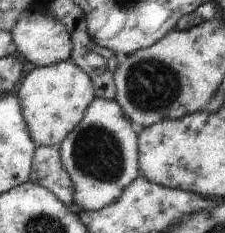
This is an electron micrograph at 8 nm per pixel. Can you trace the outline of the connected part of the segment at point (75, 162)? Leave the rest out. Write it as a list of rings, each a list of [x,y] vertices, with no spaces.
[[[95,98],[86,109],[80,124],[62,141],[59,146],[61,163],[68,173],[73,186],[73,203],[85,211],[98,211],[113,205],[121,199],[124,189],[128,188],[141,174],[138,170],[139,150],[138,130],[123,113],[115,100]]]

